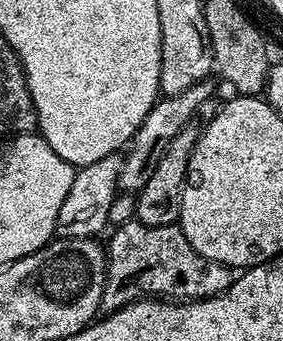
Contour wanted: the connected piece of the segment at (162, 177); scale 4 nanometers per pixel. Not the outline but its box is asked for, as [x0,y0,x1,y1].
[134,96,220,227]

